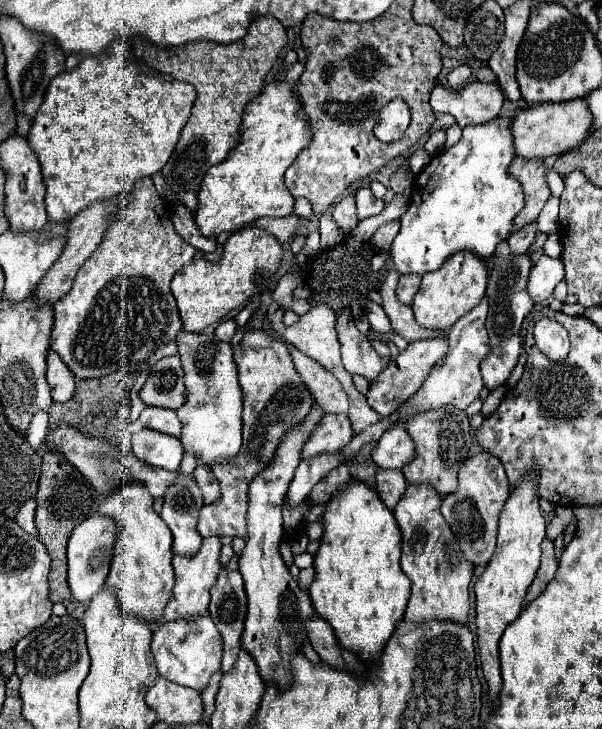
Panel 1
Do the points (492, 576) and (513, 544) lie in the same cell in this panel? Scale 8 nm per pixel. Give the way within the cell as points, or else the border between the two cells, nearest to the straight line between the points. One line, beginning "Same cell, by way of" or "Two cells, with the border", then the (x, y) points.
Same cell, by way of (503, 563)

